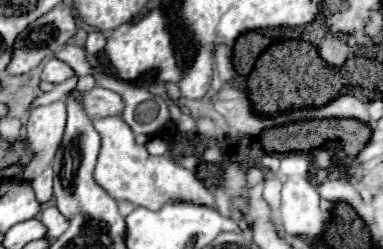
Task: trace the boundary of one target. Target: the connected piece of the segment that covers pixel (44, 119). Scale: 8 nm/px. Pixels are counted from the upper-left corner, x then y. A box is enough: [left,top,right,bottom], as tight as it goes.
[22,102,66,180]

